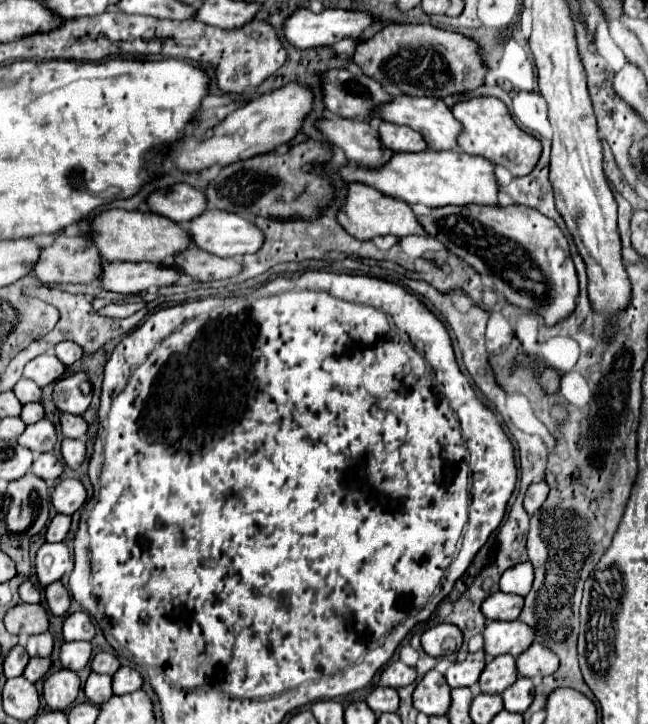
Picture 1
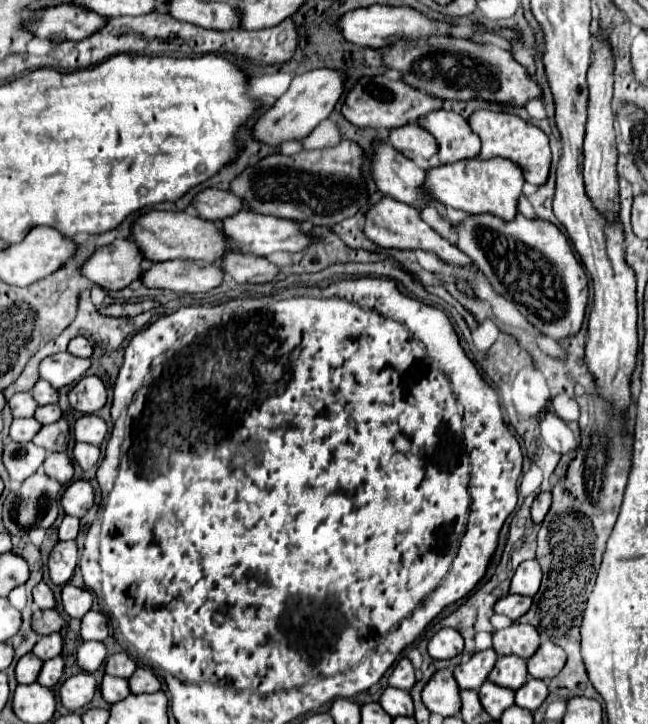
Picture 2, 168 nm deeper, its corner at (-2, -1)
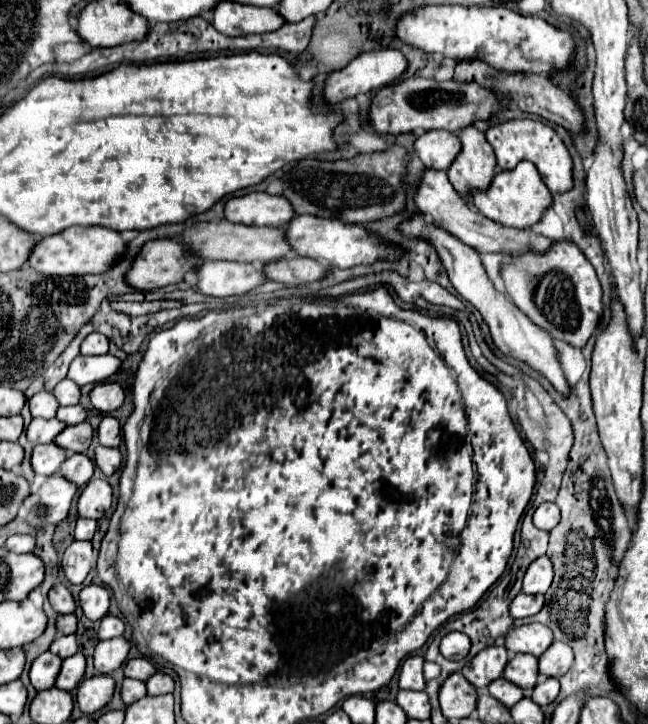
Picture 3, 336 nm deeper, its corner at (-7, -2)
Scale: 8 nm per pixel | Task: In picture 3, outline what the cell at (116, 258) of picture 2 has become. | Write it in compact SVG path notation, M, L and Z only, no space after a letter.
M175 239L147 241L125 273L125 281L137 291L153 291L179 283L187 271L193 271L197 261L199 259L191 257L187 247Z

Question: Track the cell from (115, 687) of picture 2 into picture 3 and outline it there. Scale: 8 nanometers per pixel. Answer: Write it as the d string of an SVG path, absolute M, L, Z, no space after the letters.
M125 679L123 685L121 685L121 699L125 705L131 705L135 703L137 699L145 697L145 683L143 681L137 681L137 679Z

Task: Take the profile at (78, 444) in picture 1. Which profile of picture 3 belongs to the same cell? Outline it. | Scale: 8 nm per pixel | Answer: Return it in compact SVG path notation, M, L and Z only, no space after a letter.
M97 447L95 453L93 453L93 461L97 465L97 469L103 473L103 475L113 475L117 471L117 467L121 465L121 453L119 449L111 449L111 447Z

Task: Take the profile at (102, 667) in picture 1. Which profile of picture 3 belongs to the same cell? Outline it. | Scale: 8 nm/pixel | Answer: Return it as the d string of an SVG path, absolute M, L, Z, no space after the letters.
M139 657L139 659L127 661L125 667L123 667L123 671L125 671L125 677L133 677L133 679L139 679L139 681L147 681L155 673L155 667L151 665L149 659Z

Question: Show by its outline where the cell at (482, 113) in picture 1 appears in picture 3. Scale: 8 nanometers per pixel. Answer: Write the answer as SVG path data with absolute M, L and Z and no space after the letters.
M513 119L513 121L503 121L497 125L491 125L485 131L485 137L491 143L491 147L495 149L499 169L513 169L519 161L525 159L537 167L543 183L547 185L547 189L551 193L563 193L563 191L571 189L571 183L573 183L571 155L569 155L567 147L563 145L563 141L557 137L557 133L549 125L545 125L541 121L531 121L531 119Z

